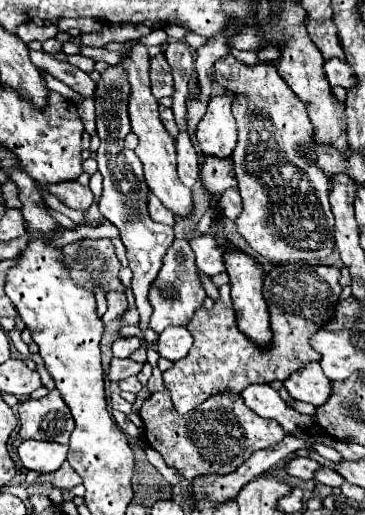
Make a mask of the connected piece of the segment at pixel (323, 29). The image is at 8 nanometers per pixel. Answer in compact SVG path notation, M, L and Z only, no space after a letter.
M307 19L307 31L311 35L311 41L321 51L323 59L331 59L331 57L345 59L345 53L339 45L339 37L335 31L335 23L331 19L323 19L323 23L311 23L311 19Z

